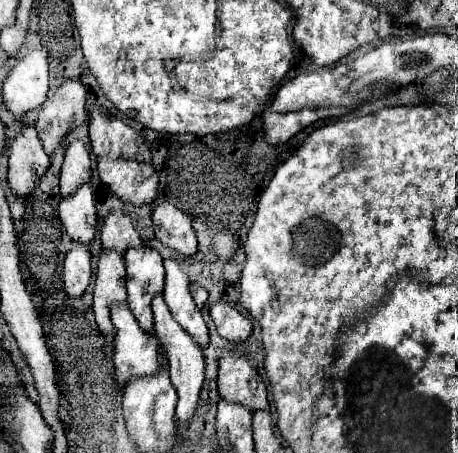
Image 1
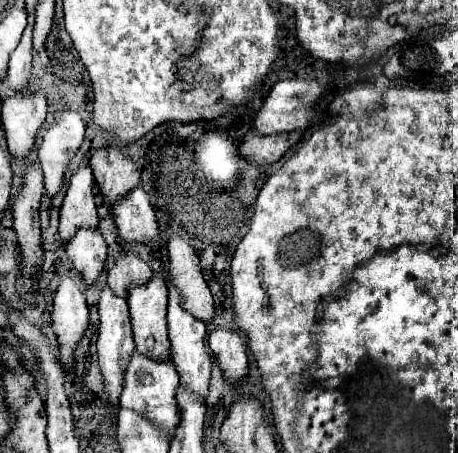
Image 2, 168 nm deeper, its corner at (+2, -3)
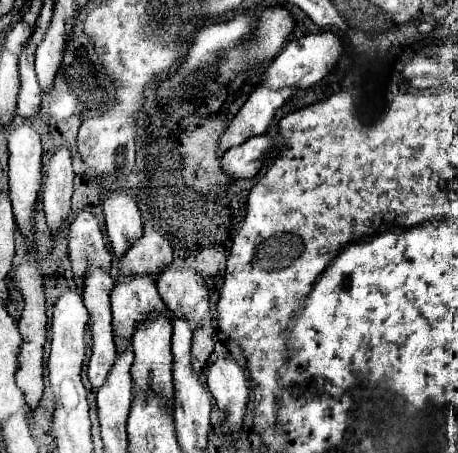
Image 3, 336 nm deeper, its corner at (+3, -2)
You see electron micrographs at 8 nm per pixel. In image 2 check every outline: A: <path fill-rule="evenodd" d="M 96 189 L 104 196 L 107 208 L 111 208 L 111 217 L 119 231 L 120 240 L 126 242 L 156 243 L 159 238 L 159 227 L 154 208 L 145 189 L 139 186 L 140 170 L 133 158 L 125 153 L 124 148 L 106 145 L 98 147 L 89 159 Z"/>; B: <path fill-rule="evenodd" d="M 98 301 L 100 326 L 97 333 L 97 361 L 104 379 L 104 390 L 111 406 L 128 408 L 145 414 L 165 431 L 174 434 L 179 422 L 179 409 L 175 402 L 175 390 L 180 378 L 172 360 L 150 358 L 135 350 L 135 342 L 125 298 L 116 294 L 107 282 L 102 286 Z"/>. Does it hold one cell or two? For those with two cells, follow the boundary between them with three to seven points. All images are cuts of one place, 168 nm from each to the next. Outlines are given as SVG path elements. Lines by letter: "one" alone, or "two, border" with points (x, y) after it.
A: two, border (138, 186), (135, 185), (125, 193), (120, 194), (110, 204), (111, 207)
B: two, border (134, 349), (127, 358), (125, 368), (122, 371), (122, 386), (118, 392), (118, 407)

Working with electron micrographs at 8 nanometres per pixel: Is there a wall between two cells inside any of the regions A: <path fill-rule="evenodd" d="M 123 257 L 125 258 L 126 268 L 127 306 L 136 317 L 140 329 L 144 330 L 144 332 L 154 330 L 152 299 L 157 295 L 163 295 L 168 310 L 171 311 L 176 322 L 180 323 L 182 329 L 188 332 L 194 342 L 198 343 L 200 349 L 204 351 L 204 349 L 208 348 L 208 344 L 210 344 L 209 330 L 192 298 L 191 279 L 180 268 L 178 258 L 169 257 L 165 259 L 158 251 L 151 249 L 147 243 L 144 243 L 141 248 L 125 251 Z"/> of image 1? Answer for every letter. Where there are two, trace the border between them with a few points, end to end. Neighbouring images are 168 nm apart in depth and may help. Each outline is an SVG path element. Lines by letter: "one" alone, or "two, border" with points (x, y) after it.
A: two, border (164, 258), (162, 260), (164, 268), (163, 294)

